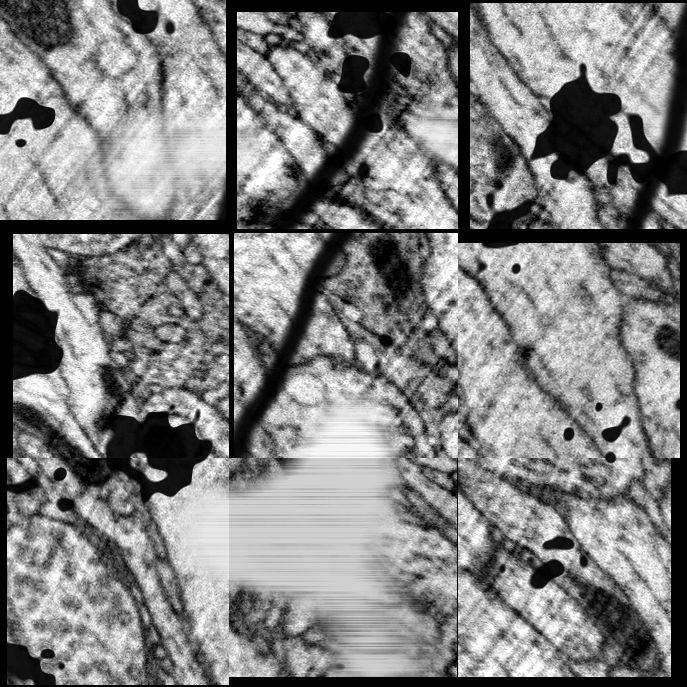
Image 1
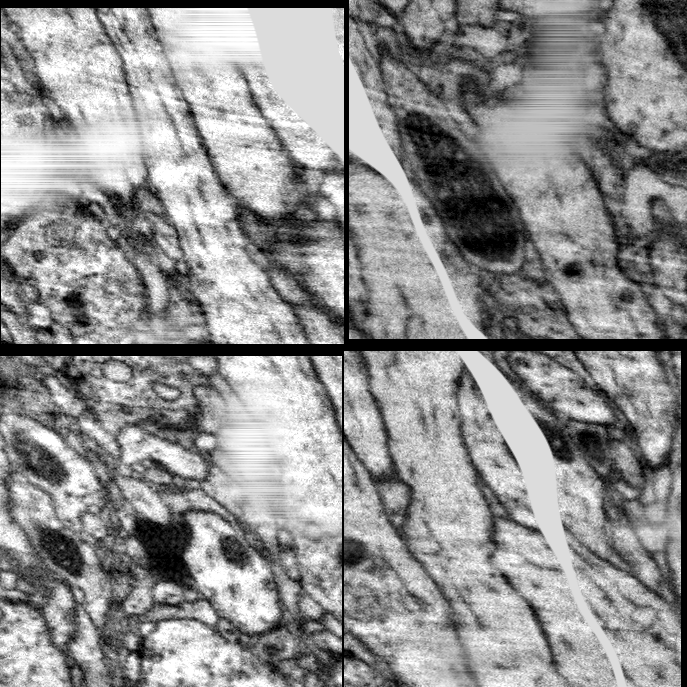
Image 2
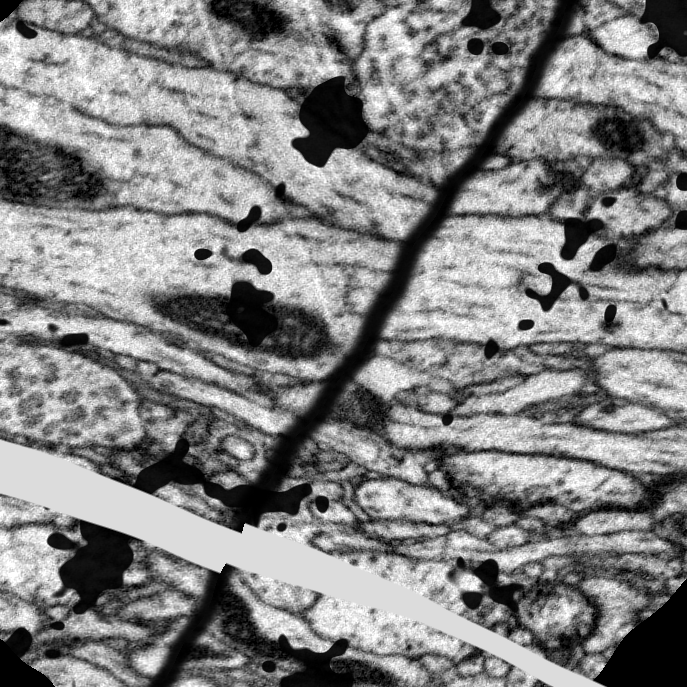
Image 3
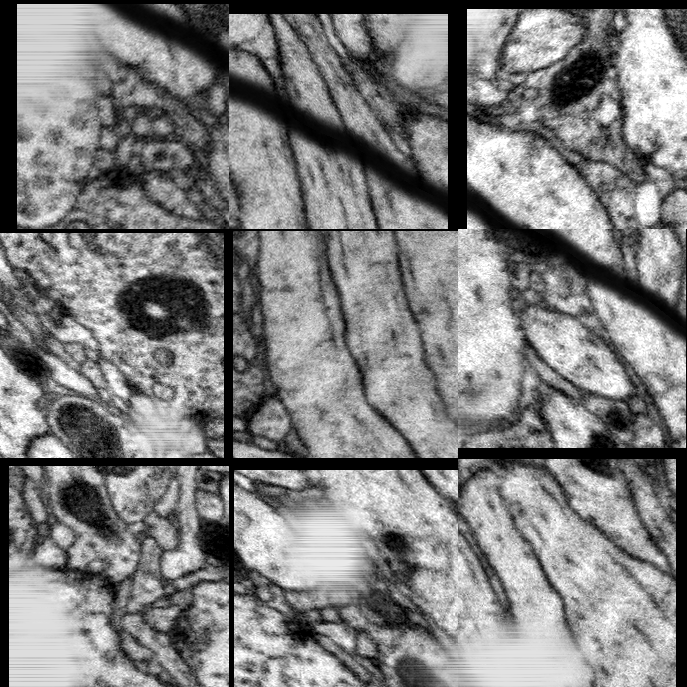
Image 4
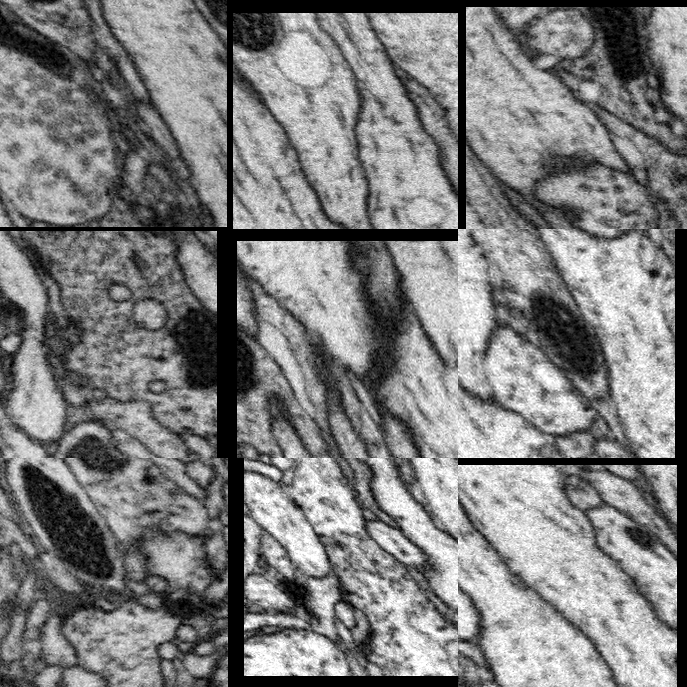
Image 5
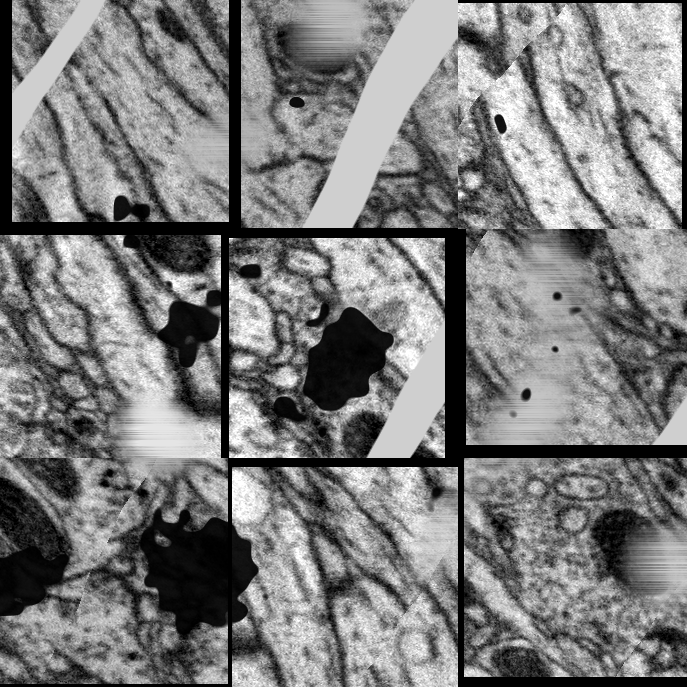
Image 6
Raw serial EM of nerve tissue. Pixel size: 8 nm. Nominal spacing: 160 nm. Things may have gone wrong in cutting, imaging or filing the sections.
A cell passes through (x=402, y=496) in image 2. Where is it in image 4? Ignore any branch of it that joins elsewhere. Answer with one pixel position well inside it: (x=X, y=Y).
(x=532, y=435)

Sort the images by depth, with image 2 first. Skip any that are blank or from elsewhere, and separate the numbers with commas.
2, 4, 6, 5, 1, 3

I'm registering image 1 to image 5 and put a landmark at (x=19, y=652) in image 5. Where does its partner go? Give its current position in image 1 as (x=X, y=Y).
(x=236, y=632)

